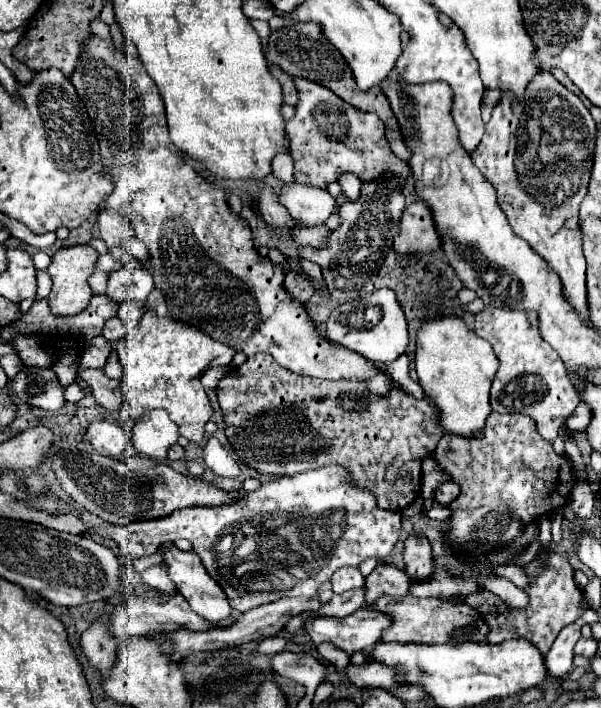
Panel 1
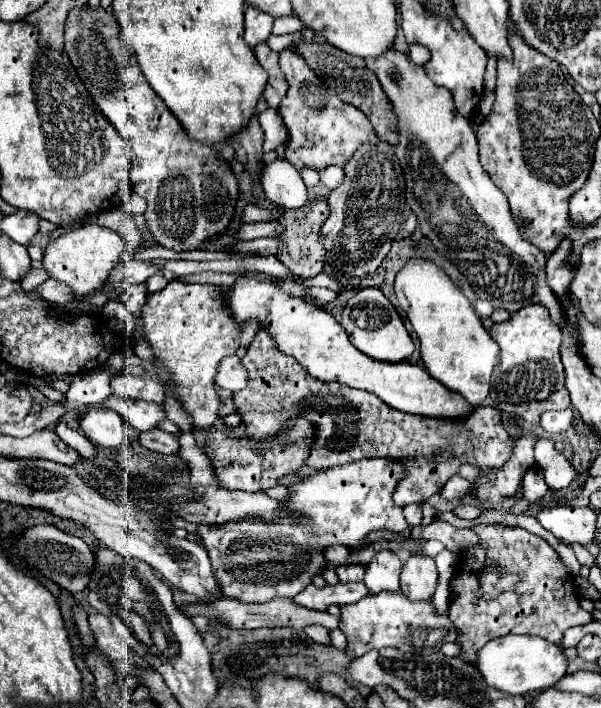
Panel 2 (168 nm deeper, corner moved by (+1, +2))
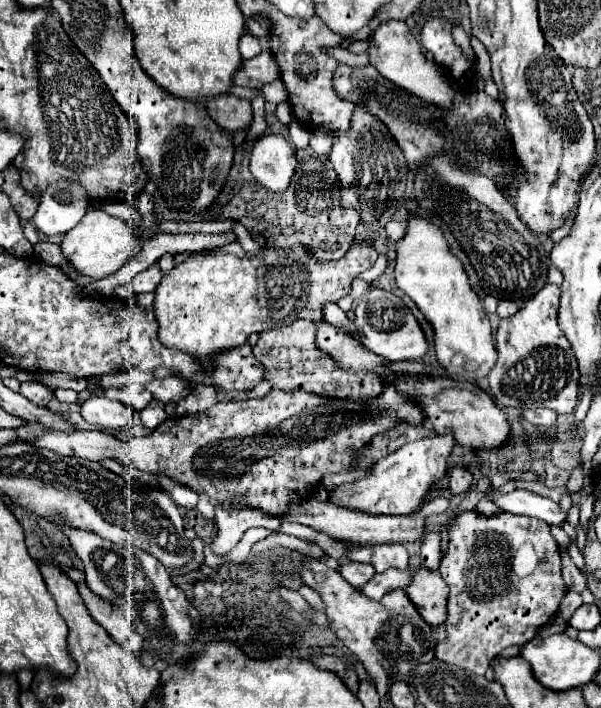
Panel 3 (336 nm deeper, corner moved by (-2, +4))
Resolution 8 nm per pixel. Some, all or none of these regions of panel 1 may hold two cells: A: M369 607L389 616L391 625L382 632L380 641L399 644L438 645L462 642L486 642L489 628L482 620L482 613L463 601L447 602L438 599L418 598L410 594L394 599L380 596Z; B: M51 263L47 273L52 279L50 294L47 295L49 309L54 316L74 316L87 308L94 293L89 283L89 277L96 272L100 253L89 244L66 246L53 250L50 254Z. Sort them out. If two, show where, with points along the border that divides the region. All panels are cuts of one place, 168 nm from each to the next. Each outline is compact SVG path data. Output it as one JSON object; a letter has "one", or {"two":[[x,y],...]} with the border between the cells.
{"A":"one","B":"one"}

